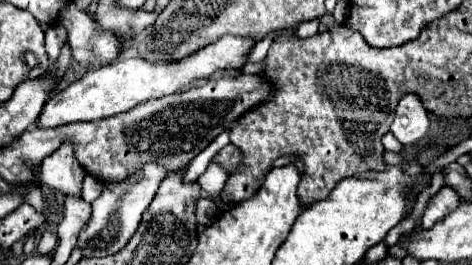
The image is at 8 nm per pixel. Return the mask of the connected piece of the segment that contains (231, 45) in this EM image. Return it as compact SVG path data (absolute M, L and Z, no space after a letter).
M223 36L219 42L213 42L205 46L203 50L195 52L193 56L181 62L173 62L173 64L165 64L165 62L149 64L143 58L129 58L129 60L115 60L113 64L101 66L97 70L87 70L83 78L71 82L67 88L59 90L55 96L47 100L37 120L37 128L57 128L57 126L71 124L71 122L101 120L101 118L127 112L139 102L161 98L161 96L175 94L175 92L185 92L195 82L203 78L211 78L213 74L225 68L241 68L251 48L253 48L253 40L249 38Z

